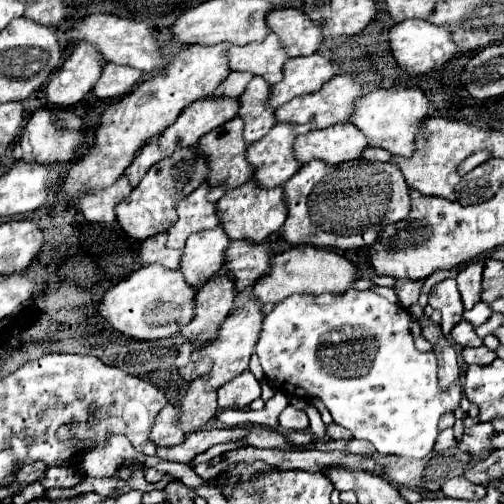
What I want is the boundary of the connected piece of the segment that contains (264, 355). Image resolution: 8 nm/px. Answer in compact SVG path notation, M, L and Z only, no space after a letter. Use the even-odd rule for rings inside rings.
M344 291L342 295L334 295L334 293L326 293L326 299L318 297L318 295L310 295L310 293L302 293L302 295L290 295L288 299L282 299L278 305L272 307L272 311L264 317L262 323L262 333L260 339L256 343L256 355L260 359L260 365L264 369L264 375L268 377L268 383L290 395L296 399L308 399L308 397L318 397L326 409L330 411L334 423L346 427L354 439L366 439L370 441L382 455L400 455L400 457L414 457L420 459L424 455L428 455L436 443L438 437L438 421L444 413L448 411L456 411L462 399L462 381L456 381L448 387L440 387L438 385L438 363L436 363L436 355L434 353L420 353L414 347L414 337L410 333L410 315L404 307L400 307L398 303L390 303L384 297L370 293L370 291Z

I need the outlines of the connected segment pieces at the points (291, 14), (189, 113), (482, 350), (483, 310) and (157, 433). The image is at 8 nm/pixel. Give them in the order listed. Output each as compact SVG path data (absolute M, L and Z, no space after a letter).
M280 9L266 15L266 25L278 35L288 57L312 55L322 45L322 27L318 27L302 9Z
M208 97L208 99L200 99L200 101L192 103L190 107L186 107L186 109L180 113L180 117L176 119L176 123L174 123L170 129L166 129L166 131L160 135L158 141L150 143L148 147L142 147L142 151L136 155L134 163L124 171L124 175L126 175L128 181L130 181L130 187L136 187L136 185L140 183L140 179L146 175L146 171L148 171L152 165L156 165L160 159L170 157L176 149L196 145L202 135L206 135L206 133L214 131L216 127L220 127L222 123L234 119L236 113L238 113L238 101L236 101L236 99L210 99L210 97Z
M482 345L478 349L462 349L462 359L468 365L488 365L496 359L496 353Z
M476 303L472 309L468 309L468 311L464 311L464 319L468 321L468 323L472 323L474 327L478 327L478 325L482 325L488 317L490 317L490 307L486 305L486 303Z
M166 405L156 421L154 421L154 427L148 435L148 439L156 445L156 447L170 447L170 445L178 445L182 443L184 439L184 433L176 427L176 417L178 417L178 409L174 405Z

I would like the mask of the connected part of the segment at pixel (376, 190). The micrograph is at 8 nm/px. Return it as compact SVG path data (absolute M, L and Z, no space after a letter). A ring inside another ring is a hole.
M314 159L300 167L300 171L282 185L282 199L288 207L286 223L280 233L290 245L312 245L312 247L332 247L332 249L360 249L368 247L378 239L378 231L386 223L398 223L406 219L410 211L410 197L406 181L394 163L364 163L360 159L346 161L336 167Z

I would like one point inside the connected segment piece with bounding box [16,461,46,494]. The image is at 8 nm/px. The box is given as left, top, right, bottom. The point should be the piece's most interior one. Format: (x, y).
(27, 474)

